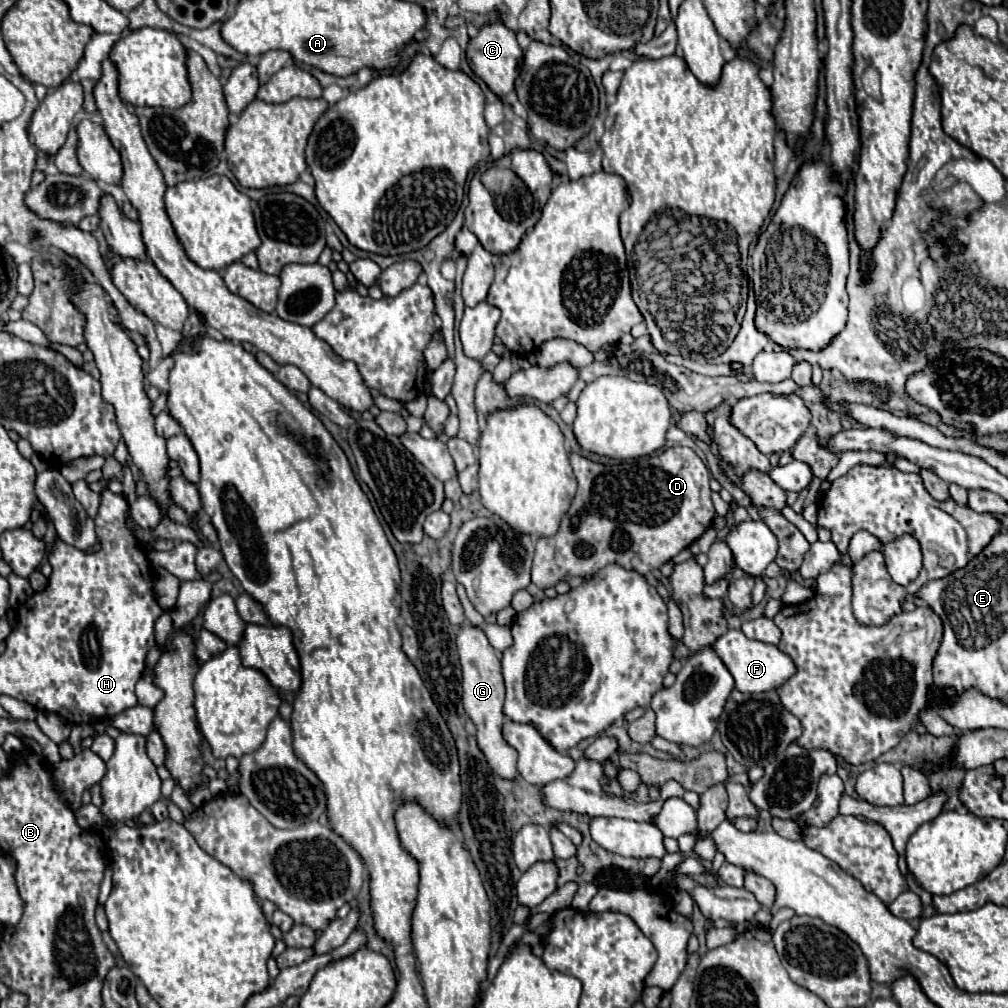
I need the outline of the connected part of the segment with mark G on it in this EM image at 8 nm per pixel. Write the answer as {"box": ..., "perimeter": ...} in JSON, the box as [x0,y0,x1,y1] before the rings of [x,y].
{"box":[456,623,516,779],"perimeter":[[[464,623],[458,627],[456,633],[456,647],[458,647],[458,657],[462,665],[462,703],[464,711],[476,725],[476,739],[478,747],[488,759],[488,765],[496,775],[502,779],[516,779],[516,749],[508,747],[504,735],[502,735],[502,723],[504,723],[504,681],[502,681],[502,671],[500,671],[500,659],[496,657],[492,645],[488,643],[484,631],[480,627],[474,627],[470,623]]]}

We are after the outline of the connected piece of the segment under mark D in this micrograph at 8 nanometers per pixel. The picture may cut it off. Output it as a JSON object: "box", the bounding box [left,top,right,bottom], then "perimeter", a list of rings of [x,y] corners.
{"box":[532,447,714,589],"perimeter":[[[670,447],[662,455],[614,461],[612,465],[590,461],[578,453],[570,455],[570,463],[578,481],[578,491],[572,499],[570,509],[560,519],[560,527],[552,537],[540,537],[536,541],[536,557],[532,565],[532,583],[540,589],[554,587],[568,573],[578,577],[590,577],[608,563],[618,563],[626,569],[634,569],[648,575],[652,569],[662,567],[682,549],[690,547],[708,527],[714,513],[710,473],[700,457],[688,447]]]}

